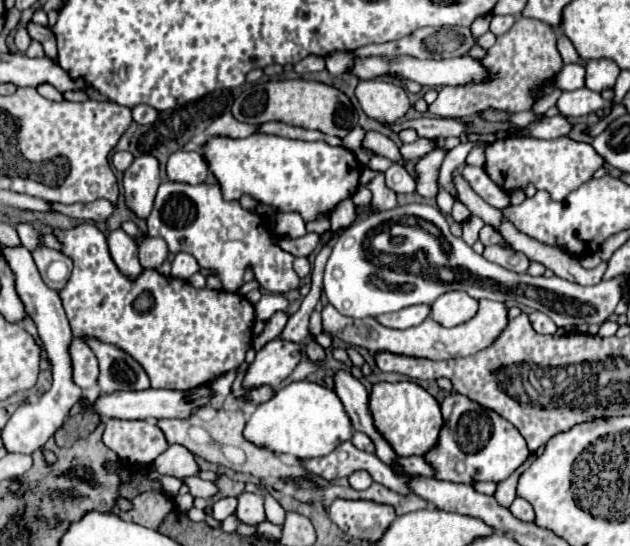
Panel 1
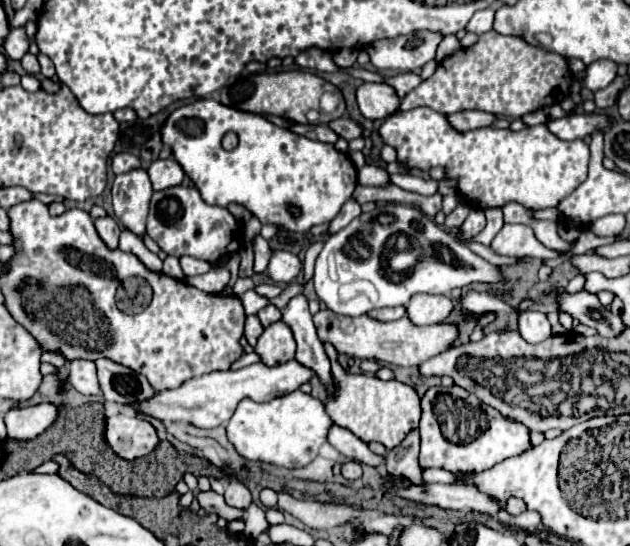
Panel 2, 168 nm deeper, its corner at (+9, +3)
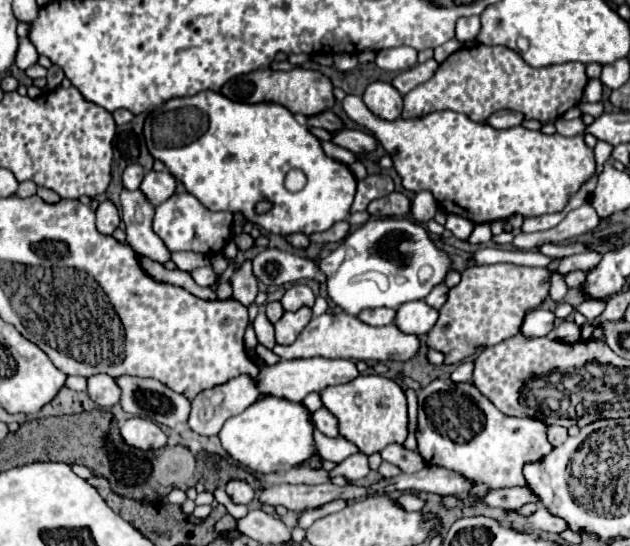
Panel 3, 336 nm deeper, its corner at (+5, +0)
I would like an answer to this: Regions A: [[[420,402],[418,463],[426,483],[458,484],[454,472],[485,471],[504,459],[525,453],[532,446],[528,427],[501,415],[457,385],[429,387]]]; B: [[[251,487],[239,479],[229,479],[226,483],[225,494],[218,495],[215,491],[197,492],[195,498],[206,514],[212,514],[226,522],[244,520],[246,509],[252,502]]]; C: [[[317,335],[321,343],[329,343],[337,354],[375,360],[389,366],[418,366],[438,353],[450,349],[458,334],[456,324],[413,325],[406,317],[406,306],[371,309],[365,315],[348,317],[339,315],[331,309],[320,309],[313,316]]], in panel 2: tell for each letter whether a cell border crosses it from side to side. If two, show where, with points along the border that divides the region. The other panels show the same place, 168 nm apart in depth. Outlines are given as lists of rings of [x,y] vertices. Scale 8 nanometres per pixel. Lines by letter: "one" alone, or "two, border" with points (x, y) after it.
A: two, border (420, 468), (426, 466), (445, 468), (452, 473)
B: two, border (221, 496), (230, 506), (245, 510)
C: two, border (365, 314), (383, 321), (405, 316)

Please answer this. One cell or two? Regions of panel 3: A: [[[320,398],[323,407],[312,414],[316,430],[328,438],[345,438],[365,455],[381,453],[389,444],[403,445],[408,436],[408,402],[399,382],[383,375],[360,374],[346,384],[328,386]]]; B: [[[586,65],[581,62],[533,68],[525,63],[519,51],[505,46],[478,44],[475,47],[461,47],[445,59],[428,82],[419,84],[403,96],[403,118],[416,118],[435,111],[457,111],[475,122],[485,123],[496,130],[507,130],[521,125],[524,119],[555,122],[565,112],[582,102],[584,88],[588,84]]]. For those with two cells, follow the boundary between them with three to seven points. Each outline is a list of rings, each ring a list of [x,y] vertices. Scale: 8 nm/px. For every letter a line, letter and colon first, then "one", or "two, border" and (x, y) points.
A: two, border (323, 407), (337, 420), (338, 431), (342, 436)
B: two, border (524, 118), (517, 111), (505, 108), (495, 111), (485, 122)

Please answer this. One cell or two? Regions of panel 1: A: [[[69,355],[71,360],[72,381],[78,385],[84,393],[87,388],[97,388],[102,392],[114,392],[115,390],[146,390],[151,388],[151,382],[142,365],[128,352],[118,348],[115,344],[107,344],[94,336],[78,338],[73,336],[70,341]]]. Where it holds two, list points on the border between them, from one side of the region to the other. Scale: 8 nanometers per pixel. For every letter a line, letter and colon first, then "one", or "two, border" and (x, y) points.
A: two, border (82, 338), (96, 358), (98, 365), (96, 387)

